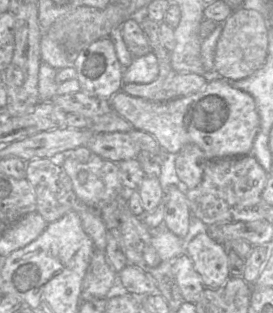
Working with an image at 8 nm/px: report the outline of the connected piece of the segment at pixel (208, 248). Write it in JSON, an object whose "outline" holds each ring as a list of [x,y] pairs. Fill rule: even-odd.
{"outline":[[[208,232],[199,233],[185,243],[185,253],[192,260],[204,287],[208,288],[218,288],[230,277],[227,252]]]}

